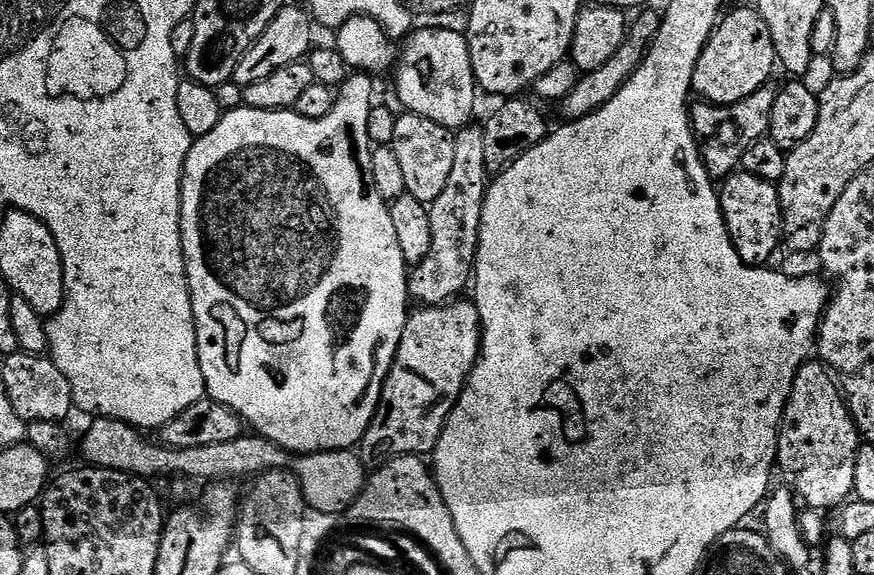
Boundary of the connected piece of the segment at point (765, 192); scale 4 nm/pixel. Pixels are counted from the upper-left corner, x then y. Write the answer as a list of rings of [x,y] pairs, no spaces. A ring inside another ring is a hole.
[[[741,170],[733,172],[723,184],[719,193],[724,225],[734,242],[734,248],[738,250],[738,256],[752,268],[767,265],[768,259],[779,250],[780,244],[782,248],[784,219],[779,187]]]

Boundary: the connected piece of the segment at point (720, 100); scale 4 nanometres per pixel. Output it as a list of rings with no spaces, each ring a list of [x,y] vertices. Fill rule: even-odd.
[[[749,6],[736,8],[727,16],[717,23],[694,68],[692,91],[709,104],[737,104],[750,98],[771,81],[772,71],[778,68],[774,38],[770,38],[770,26],[766,26],[760,11]]]

